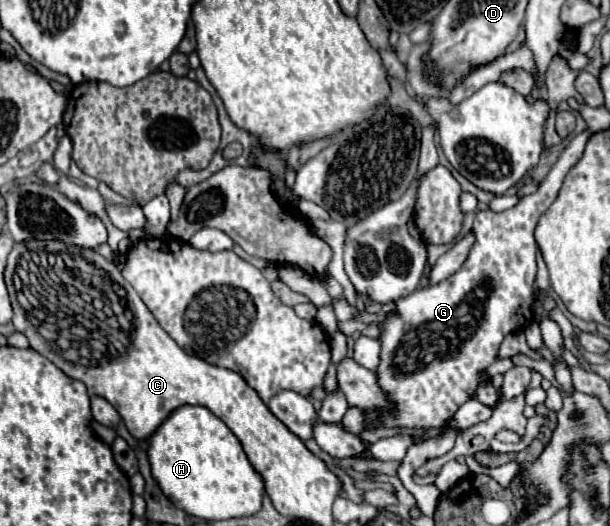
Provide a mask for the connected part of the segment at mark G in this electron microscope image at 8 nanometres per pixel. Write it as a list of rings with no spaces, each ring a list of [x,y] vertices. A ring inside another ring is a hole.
[[[585,130],[581,134],[575,134],[569,146],[561,152],[557,164],[551,168],[551,172],[543,178],[539,190],[531,196],[523,196],[521,202],[505,212],[491,212],[483,210],[477,212],[473,232],[475,232],[475,244],[469,252],[469,258],[465,260],[463,268],[449,276],[447,280],[439,284],[431,284],[429,288],[417,288],[413,294],[405,296],[403,300],[397,300],[397,316],[389,318],[385,322],[385,330],[381,334],[381,364],[377,372],[379,386],[389,392],[389,398],[397,404],[397,412],[383,422],[377,420],[377,414],[365,416],[357,408],[349,408],[343,418],[343,428],[359,434],[367,426],[385,426],[385,428],[439,428],[447,418],[451,418],[457,408],[467,402],[471,396],[475,396],[475,388],[479,384],[479,372],[487,368],[491,362],[495,362],[499,344],[503,338],[511,332],[525,330],[535,320],[533,304],[533,282],[537,276],[537,244],[535,244],[535,226],[541,214],[553,204],[557,198],[557,192],[565,180],[565,174],[573,164],[581,160],[581,154],[585,152],[587,140],[591,132]]]

